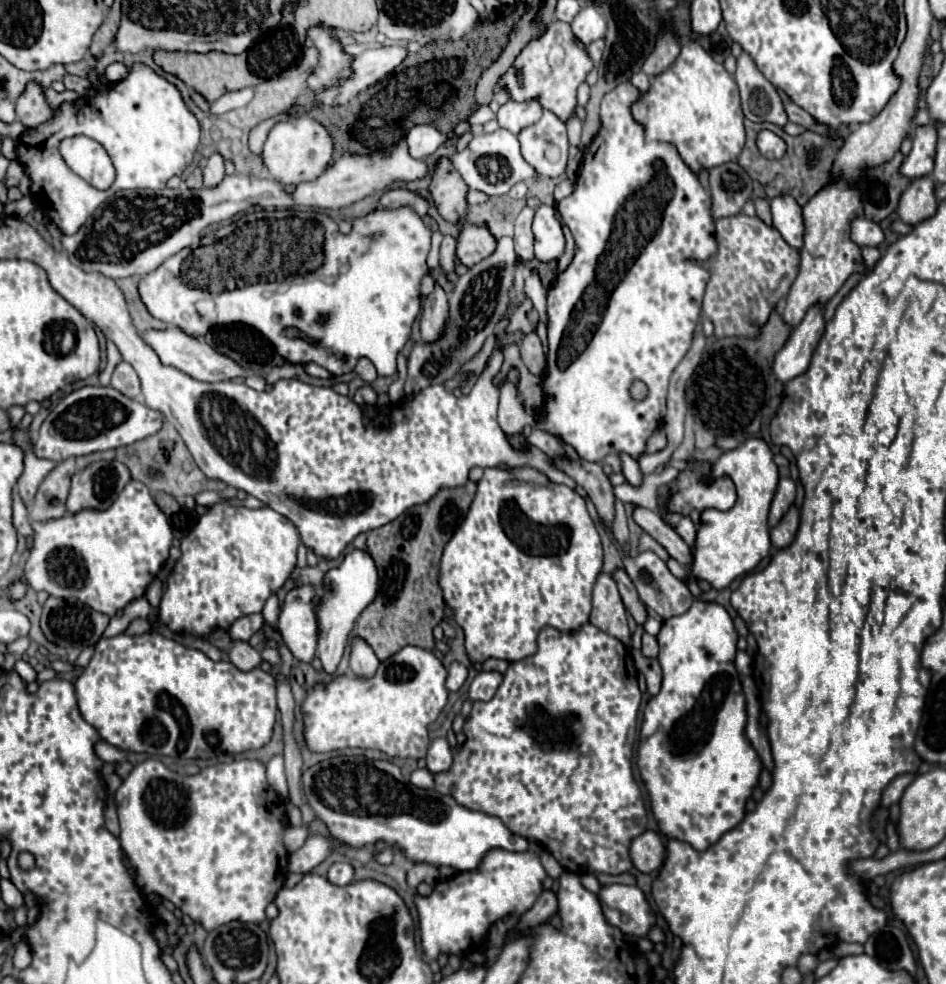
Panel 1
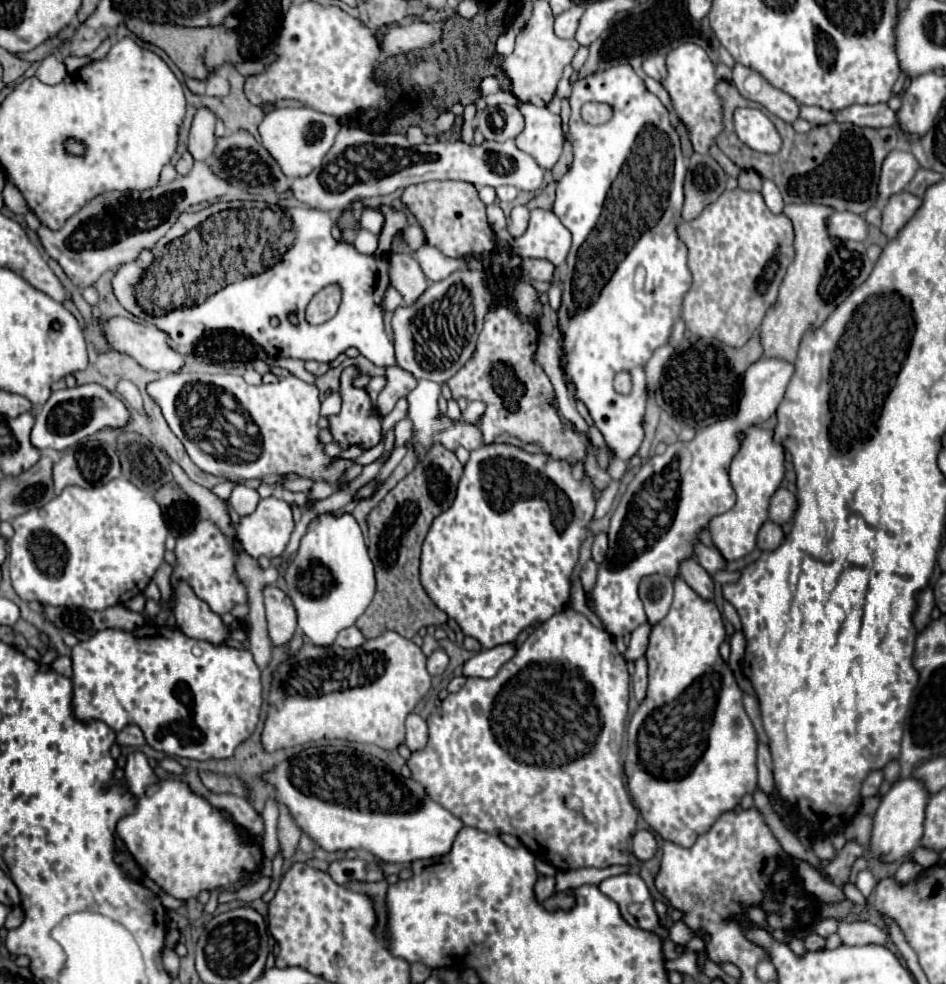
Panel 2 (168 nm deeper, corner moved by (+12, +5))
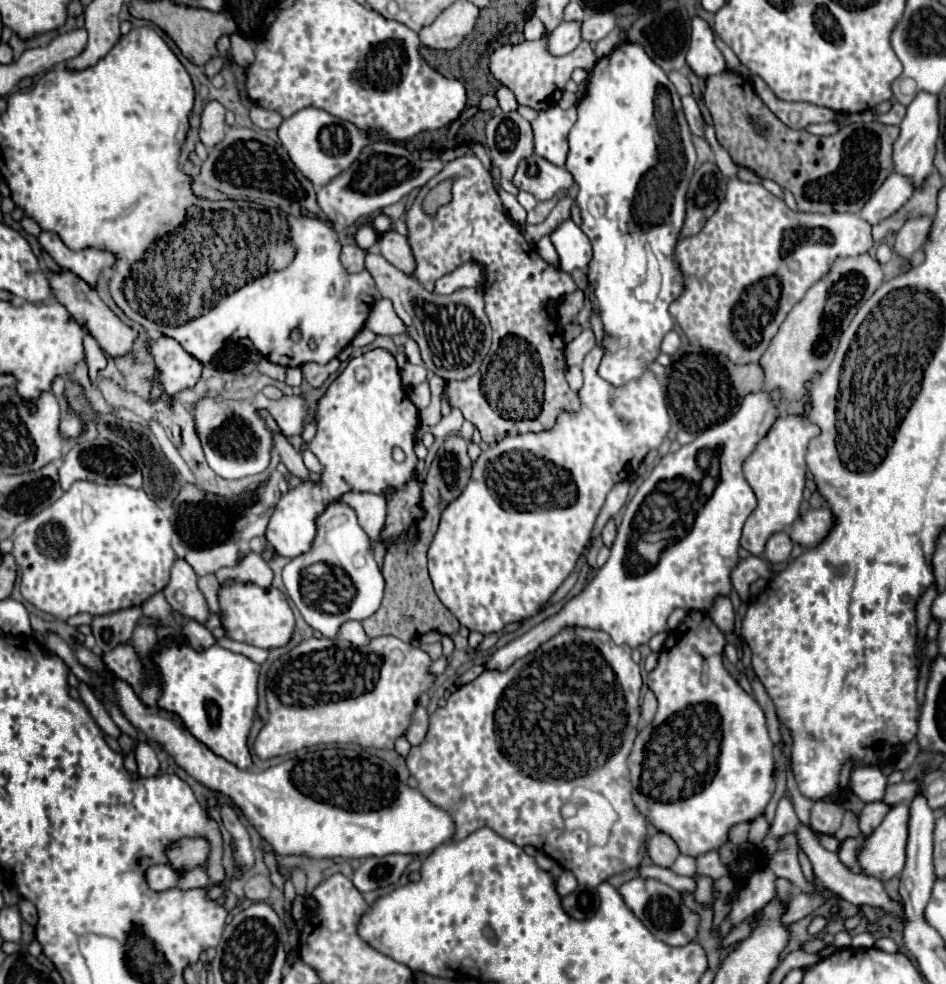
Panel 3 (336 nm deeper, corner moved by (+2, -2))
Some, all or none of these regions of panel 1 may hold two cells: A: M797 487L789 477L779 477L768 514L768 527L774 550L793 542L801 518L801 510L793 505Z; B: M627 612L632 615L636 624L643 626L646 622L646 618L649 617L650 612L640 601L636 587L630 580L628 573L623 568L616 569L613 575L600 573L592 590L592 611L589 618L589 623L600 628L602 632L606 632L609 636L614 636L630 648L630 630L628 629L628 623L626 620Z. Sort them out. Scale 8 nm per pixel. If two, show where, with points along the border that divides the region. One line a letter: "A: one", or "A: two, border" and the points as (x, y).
A: two, border (792, 505), (783, 513), (776, 525), (769, 529)
B: two, border (613, 575), (619, 596), (627, 611)

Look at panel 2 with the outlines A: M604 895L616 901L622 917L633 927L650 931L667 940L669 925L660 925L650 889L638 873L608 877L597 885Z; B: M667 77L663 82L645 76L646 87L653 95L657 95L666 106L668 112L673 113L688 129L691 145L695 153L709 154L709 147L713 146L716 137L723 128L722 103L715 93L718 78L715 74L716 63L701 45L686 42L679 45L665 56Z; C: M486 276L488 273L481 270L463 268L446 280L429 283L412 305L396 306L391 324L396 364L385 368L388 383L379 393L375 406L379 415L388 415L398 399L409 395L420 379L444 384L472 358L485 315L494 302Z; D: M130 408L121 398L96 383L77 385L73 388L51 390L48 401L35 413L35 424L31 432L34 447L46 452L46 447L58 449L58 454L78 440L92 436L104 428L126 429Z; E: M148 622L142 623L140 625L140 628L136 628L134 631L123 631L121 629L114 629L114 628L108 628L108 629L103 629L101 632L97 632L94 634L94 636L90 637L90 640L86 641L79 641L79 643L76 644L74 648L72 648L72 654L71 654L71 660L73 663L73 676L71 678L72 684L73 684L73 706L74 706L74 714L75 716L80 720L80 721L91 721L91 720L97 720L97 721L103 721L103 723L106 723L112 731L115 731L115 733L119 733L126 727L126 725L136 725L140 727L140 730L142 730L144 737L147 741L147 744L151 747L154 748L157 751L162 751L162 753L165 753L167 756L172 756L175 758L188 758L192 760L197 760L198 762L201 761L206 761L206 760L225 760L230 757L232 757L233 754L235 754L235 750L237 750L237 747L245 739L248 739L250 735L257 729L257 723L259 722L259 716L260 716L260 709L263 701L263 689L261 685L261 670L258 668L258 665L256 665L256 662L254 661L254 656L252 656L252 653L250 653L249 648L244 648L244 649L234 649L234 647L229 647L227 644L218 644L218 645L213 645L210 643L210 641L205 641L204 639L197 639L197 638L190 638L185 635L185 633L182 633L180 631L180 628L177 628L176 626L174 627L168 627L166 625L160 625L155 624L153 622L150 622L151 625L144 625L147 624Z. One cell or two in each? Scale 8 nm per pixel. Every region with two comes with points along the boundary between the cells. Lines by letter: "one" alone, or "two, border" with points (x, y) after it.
A: one
B: two, border (662, 82), (661, 85), (671, 99), (673, 113)
C: two, border (396, 364), (409, 370), (419, 379)
D: one
E: one

